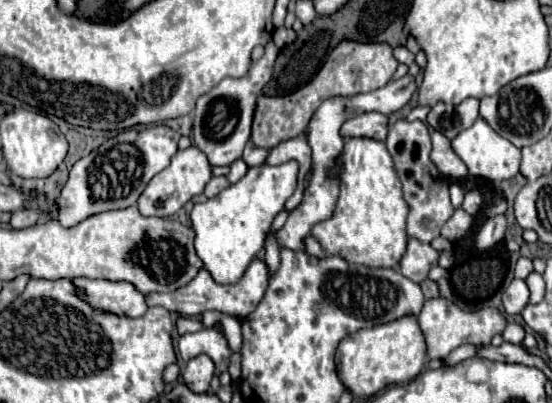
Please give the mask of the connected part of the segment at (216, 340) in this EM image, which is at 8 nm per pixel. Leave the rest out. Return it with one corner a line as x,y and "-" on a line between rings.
218,324
199,332
183,334
179,340
179,352
185,362
199,354
207,354
215,362
215,374
227,370
231,358
231,348
227,344
221,325

